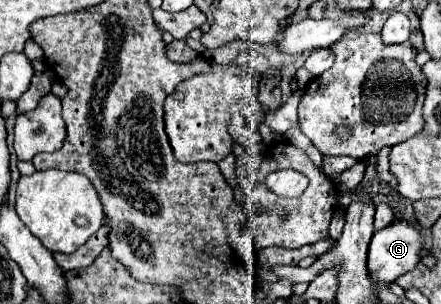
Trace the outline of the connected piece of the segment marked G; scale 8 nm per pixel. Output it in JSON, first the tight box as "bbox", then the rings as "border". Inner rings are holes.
{"bbox":[368,221,422,283],"border":[[[394,221],[382,231],[376,231],[368,247],[368,273],[374,283],[394,283],[402,273],[418,265],[422,235],[416,225]]]}

